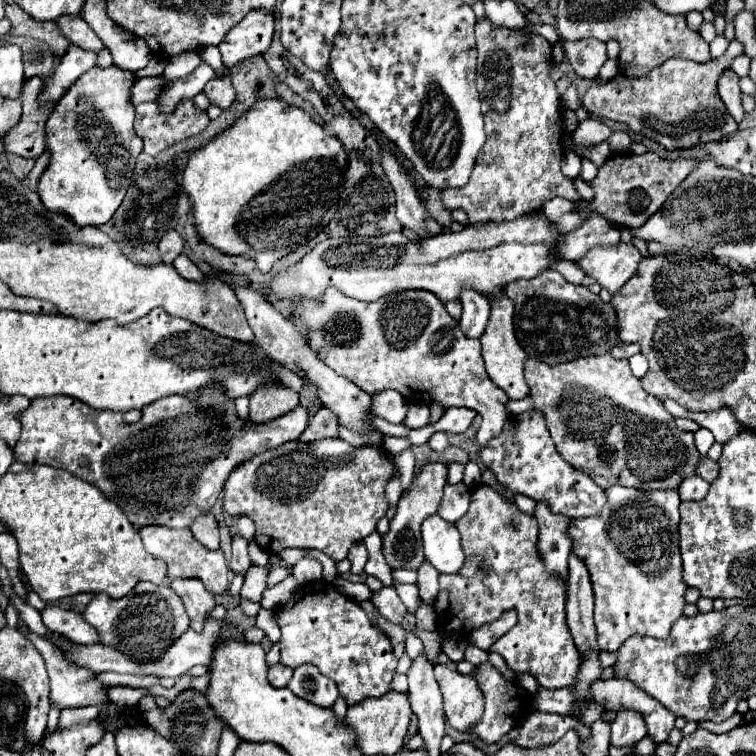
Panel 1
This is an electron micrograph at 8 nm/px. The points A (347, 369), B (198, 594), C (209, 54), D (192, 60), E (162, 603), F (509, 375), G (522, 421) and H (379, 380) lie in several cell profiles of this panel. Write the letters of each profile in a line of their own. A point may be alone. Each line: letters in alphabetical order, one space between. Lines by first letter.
A H
B
C
D
E
F
G

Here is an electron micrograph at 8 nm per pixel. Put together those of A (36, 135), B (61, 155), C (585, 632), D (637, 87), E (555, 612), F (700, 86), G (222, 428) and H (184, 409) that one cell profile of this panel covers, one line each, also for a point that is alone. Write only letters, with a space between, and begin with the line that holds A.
A
B
C
D F
E
G H

